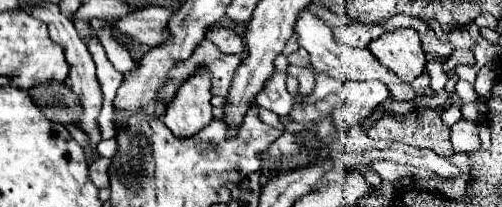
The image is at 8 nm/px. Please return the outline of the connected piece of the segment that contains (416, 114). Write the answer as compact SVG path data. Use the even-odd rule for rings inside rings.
M416 105L412 112L403 116L385 115L366 134L375 140L397 140L413 147L433 150L443 157L454 154L450 128L443 123L440 113L429 107Z

